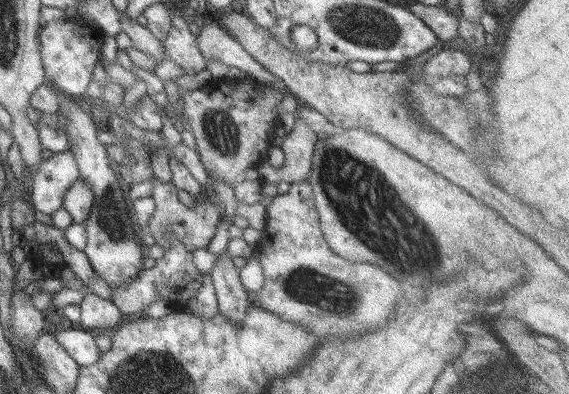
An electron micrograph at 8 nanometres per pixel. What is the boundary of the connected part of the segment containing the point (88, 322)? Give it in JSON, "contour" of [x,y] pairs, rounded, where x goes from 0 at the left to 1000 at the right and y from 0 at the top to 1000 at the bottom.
{"contour":[[[153,741],[139,772],[142,805],[137,815],[146,830],[192,835],[207,830],[220,812],[220,797],[197,761],[181,759],[163,741]]]}

